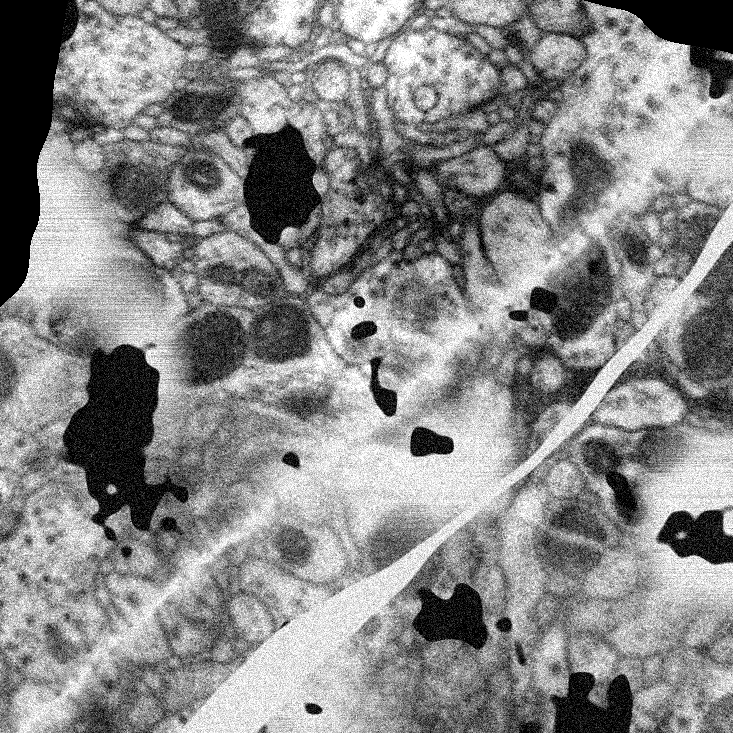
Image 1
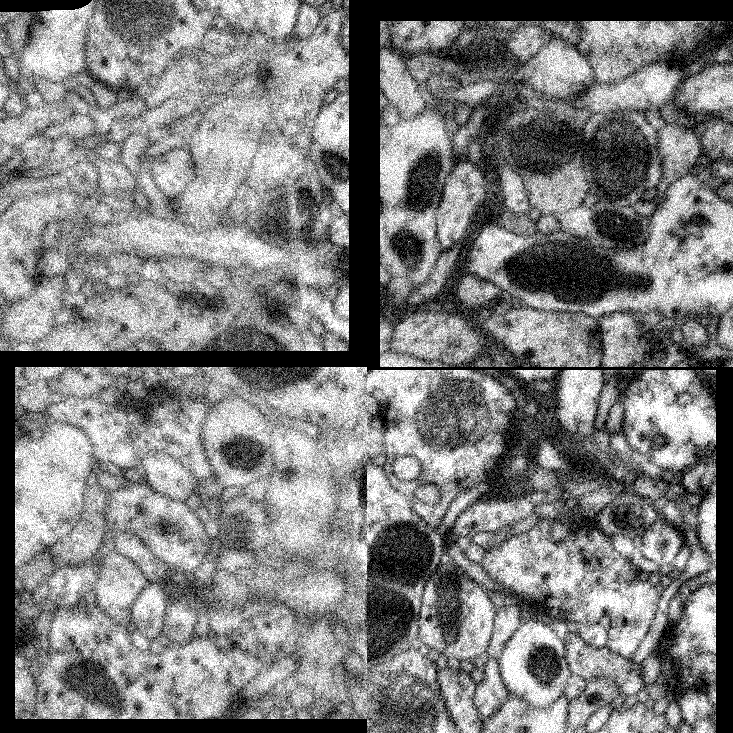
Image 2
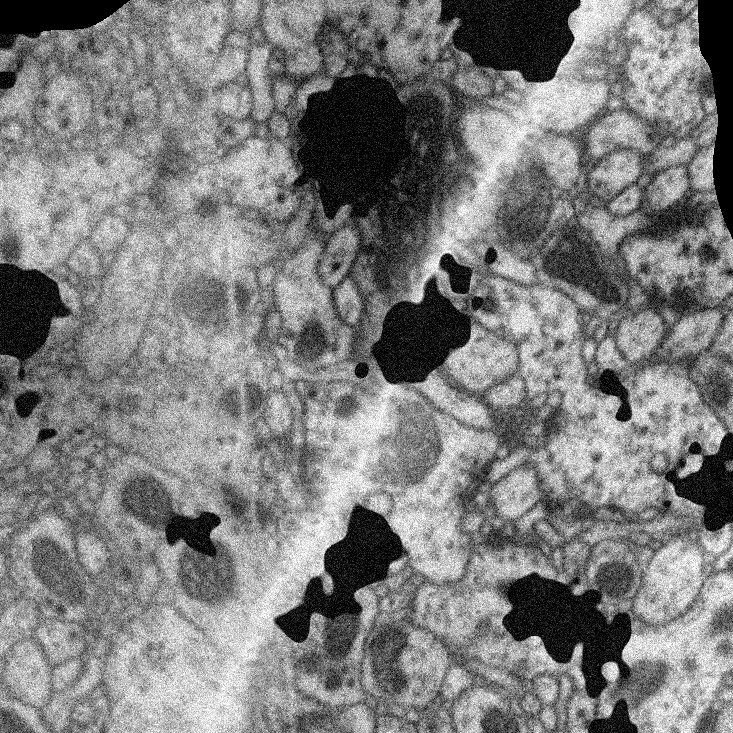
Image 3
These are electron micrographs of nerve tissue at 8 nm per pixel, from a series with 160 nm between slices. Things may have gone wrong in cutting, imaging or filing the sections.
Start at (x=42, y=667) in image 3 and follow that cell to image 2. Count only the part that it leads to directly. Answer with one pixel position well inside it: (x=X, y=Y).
(x=119, y=582)

